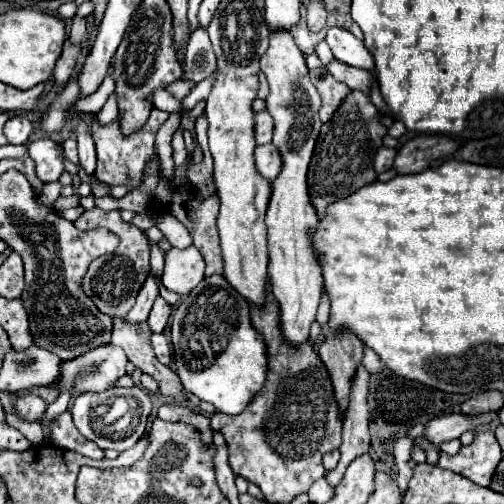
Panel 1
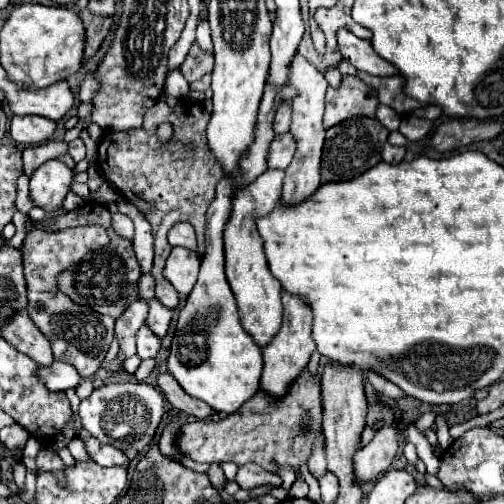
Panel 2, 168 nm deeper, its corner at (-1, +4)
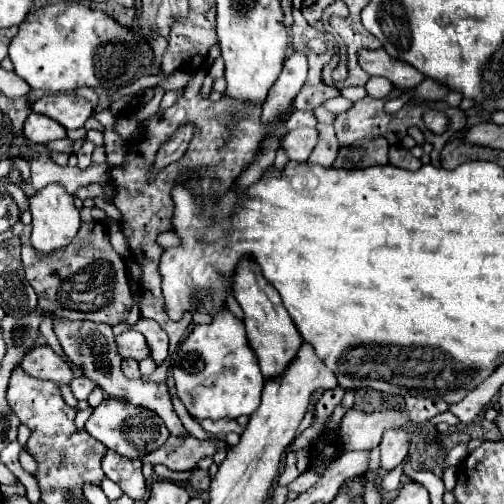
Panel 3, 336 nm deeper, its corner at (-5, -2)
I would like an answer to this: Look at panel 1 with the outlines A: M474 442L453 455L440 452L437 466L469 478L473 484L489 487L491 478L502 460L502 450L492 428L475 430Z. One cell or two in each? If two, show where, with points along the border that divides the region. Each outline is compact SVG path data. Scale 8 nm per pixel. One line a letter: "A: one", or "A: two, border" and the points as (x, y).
A: one

